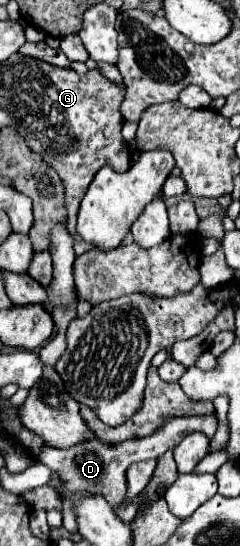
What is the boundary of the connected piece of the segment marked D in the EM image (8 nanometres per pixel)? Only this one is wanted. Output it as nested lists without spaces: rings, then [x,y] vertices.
[[[216,414],[172,418],[160,432],[156,432],[148,438],[140,438],[140,440],[126,440],[116,446],[106,446],[100,442],[84,442],[70,450],[46,446],[46,448],[42,448],[40,462],[46,464],[48,468],[56,470],[58,474],[62,474],[62,482],[66,482],[68,490],[82,490],[86,494],[102,494],[116,508],[118,502],[122,502],[122,494],[126,492],[126,478],[124,478],[126,466],[130,466],[132,462],[158,458],[158,454],[164,454],[166,448],[174,448],[178,444],[178,440],[182,440],[186,434],[190,434],[194,430],[200,430],[200,432],[208,434],[208,438],[212,438],[212,434],[216,432],[216,424],[218,424]]]

